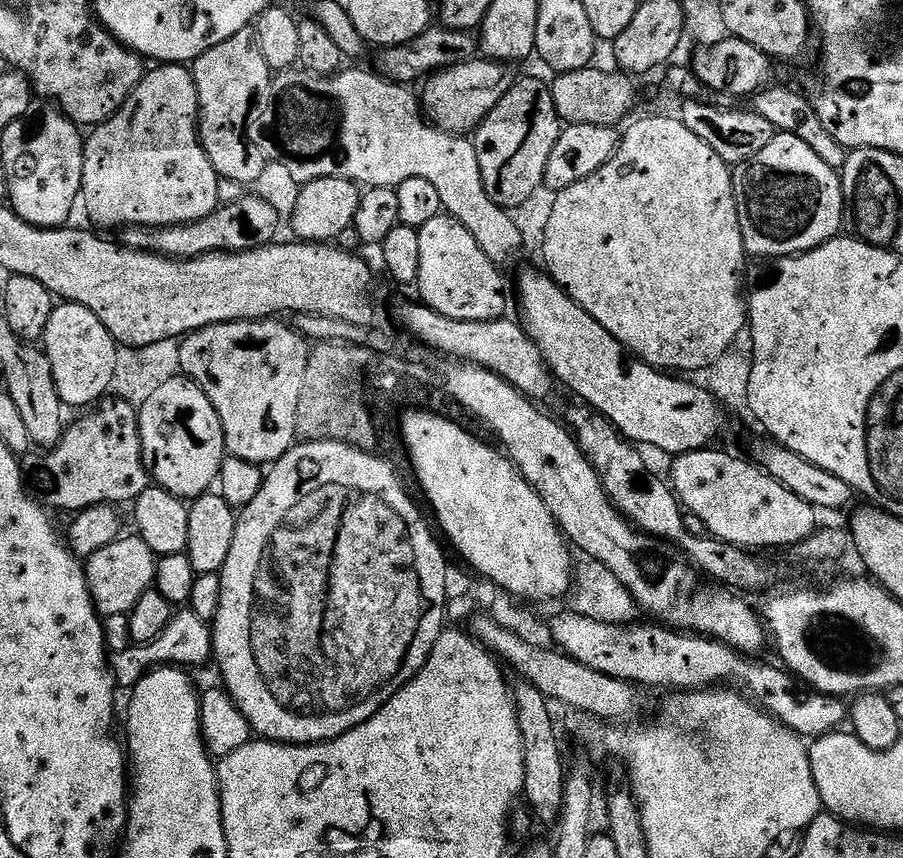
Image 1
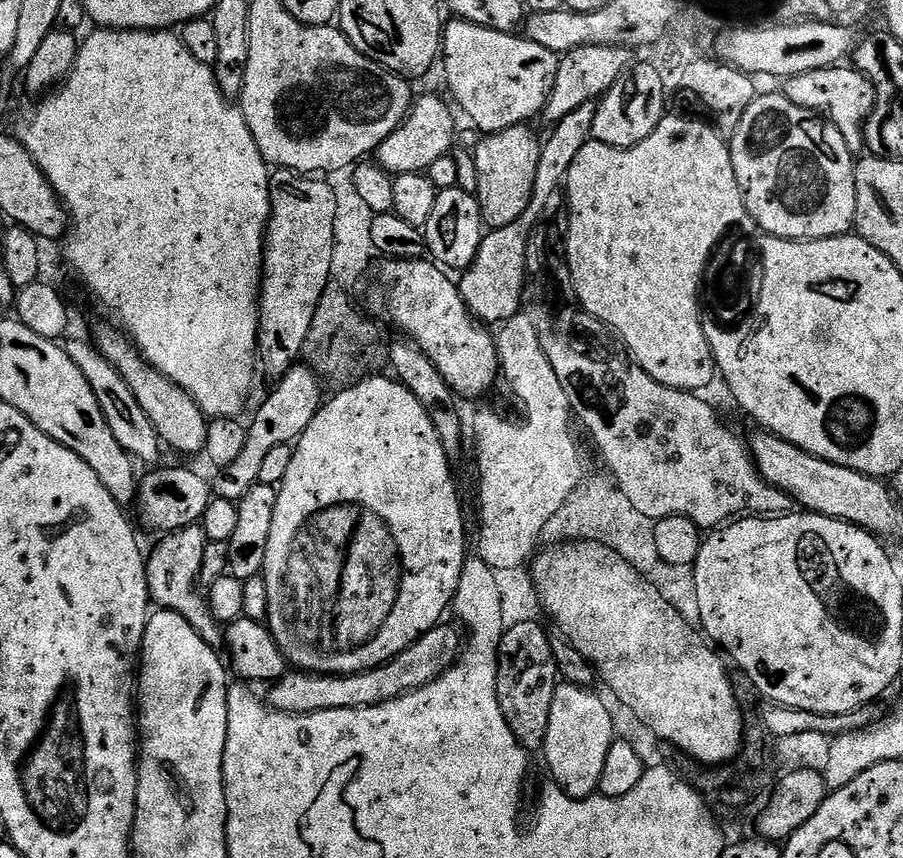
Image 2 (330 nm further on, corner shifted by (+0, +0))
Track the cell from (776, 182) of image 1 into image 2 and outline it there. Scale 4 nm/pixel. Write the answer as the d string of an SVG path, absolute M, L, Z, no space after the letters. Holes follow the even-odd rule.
M757 95L754 102L750 102L750 110L742 114L742 122L738 122L738 130L730 137L734 174L738 178L738 186L742 190L744 205L748 211L751 223L757 224L761 233L777 236L783 240L831 240L833 236L846 236L853 231L856 222L856 165L854 153L846 146L842 134L823 115L806 110L802 106L794 106L784 95Z

